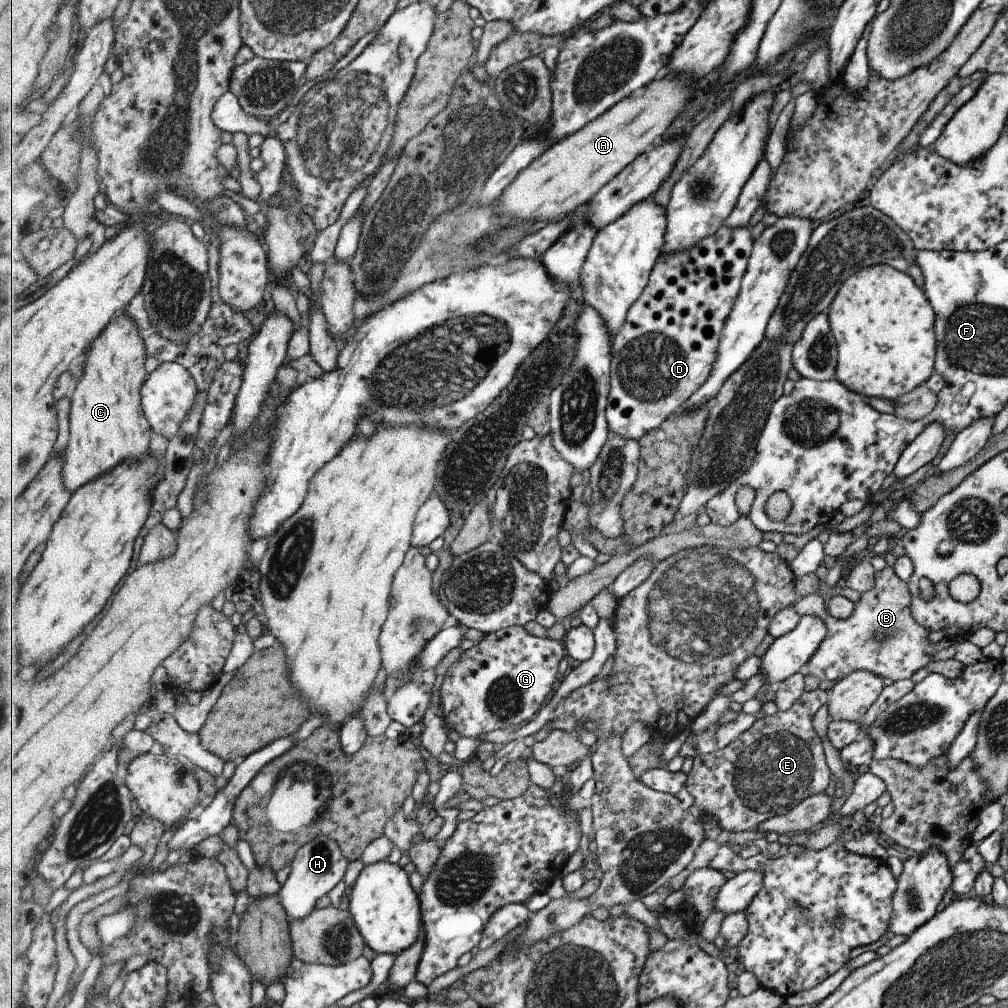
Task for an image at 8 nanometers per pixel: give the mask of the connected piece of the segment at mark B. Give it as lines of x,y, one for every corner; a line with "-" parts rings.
889,567
876,572
873,586
861,592
853,614
846,620
832,618
825,610
825,601
815,593
803,596
792,610
799,617
808,615
823,618
828,628
824,642
810,662
806,663
807,675
821,682
835,682
849,672
865,670
892,682
910,678
932,660
935,652
951,645
945,639
935,644
927,640
928,632
917,626
911,618
910,600
906,583
897,578

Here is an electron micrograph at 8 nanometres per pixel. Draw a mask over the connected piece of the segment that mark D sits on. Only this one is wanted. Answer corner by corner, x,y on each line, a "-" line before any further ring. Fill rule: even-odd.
749,225
741,228
724,226
693,250
685,250
681,254
663,252
644,294
629,312
624,328
613,337
612,389
607,408
611,433
619,434
625,440
640,441
649,432
660,428
709,381
717,363
717,350
720,349
729,314
733,313
748,273
749,258
752,258
757,240
753,238
751,228

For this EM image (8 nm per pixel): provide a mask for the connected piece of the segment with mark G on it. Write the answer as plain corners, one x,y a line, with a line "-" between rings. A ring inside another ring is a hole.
511,626
495,633
490,633
483,640
475,643
469,650
453,663
446,672
446,677
439,688
439,700
442,707
444,728
457,730
460,737
486,738
494,730
517,730
533,721
539,710
547,702
553,692
553,684
558,681
559,664
565,658
564,644
551,638
537,638
531,635
523,626

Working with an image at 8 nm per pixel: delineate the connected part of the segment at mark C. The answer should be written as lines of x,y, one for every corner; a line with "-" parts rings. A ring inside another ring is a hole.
129,316
117,317
88,350
83,378
76,383
70,396
70,433
64,453
64,480
69,492
81,490
83,484
99,480
117,466
141,466
149,458
149,420
142,406
142,390
148,381
148,351
137,324

